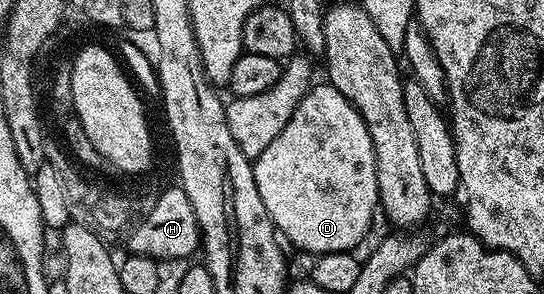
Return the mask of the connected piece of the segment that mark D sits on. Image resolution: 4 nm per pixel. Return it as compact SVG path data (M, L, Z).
M329 83L317 85L315 84L300 98L296 111L292 115L292 119L288 119L284 131L280 131L280 135L276 135L276 139L272 139L272 143L268 143L268 147L264 147L264 151L260 151L260 155L253 158L256 191L260 191L260 199L264 199L264 207L268 211L270 222L274 225L275 230L283 238L286 236L296 248L303 249L304 252L310 253L309 255L345 253L357 250L357 245L365 239L366 232L369 231L370 224L374 221L374 212L377 214L380 209L378 184L376 183L376 155L372 147L372 135L368 135L368 127L358 114L358 108L348 99L344 99L344 95L340 95L340 91L336 91L334 85Z

